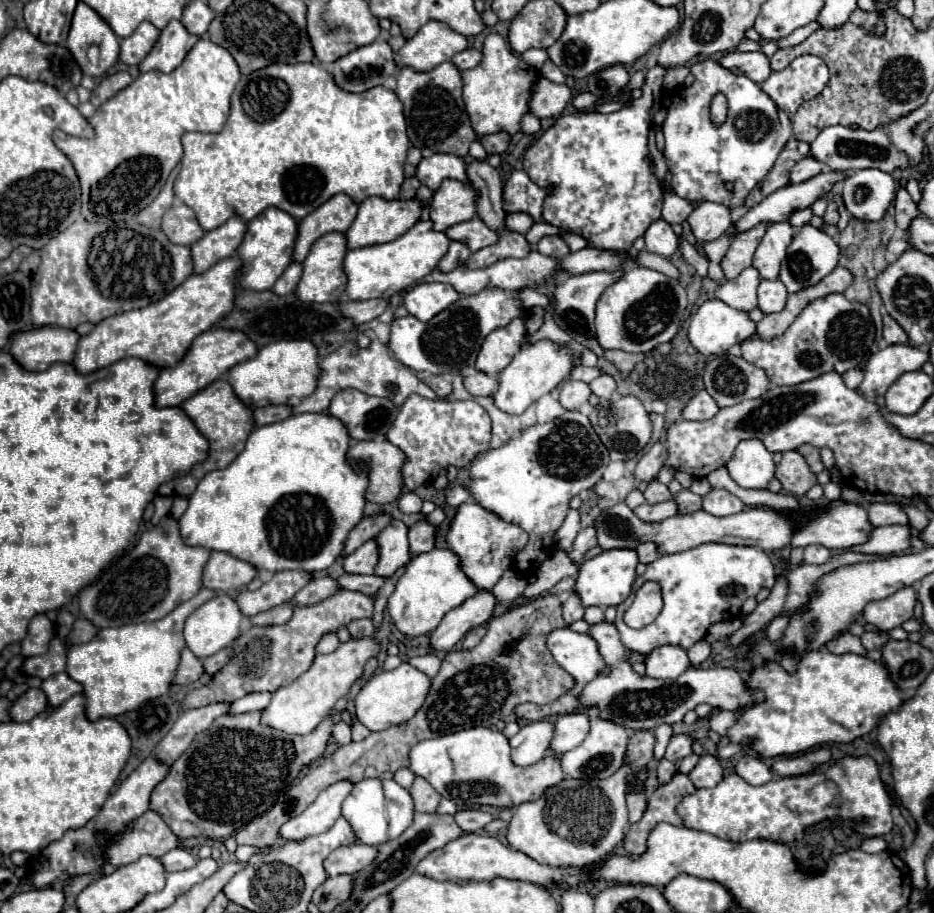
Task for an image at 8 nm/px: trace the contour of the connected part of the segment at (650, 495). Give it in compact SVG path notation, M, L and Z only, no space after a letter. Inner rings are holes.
M651 480L649 486L647 486L647 490L643 494L645 494L645 500L649 504L659 504L659 502L665 502L667 498L671 498L671 492L667 490L667 486L661 484L661 482L657 482L657 480Z

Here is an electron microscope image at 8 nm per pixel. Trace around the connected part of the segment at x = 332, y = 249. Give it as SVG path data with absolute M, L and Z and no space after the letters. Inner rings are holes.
M325 234L323 238L319 238L309 256L303 260L303 276L295 288L295 296L301 300L301 302L317 302L317 304L323 304L323 302L337 302L341 298L341 294L345 292L345 274L343 274L343 258L347 254L347 242L345 242L345 236L343 234Z

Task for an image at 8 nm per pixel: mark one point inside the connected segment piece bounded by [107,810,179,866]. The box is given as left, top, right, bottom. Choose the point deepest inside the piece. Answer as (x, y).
(150, 835)

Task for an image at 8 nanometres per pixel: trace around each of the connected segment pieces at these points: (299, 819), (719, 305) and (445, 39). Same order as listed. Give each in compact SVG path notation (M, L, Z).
M337 782L335 786L329 786L305 812L287 820L281 826L279 836L283 840L301 842L309 836L329 830L341 816L341 802L351 792L351 788L353 788L351 782Z
M707 300L707 302L703 302L697 308L697 312L693 314L691 324L689 324L689 330L687 330L689 342L703 356L711 356L711 354L721 356L731 346L745 342L753 334L755 334L755 322L751 322L749 316L743 314L741 310L735 310L735 308L731 308L731 306L727 306L725 302L719 302L719 300Z
M427 22L399 50L397 64L413 68L417 72L427 72L451 60L459 50L465 48L467 38L463 38L463 34L455 34L449 26L443 26L441 22Z

